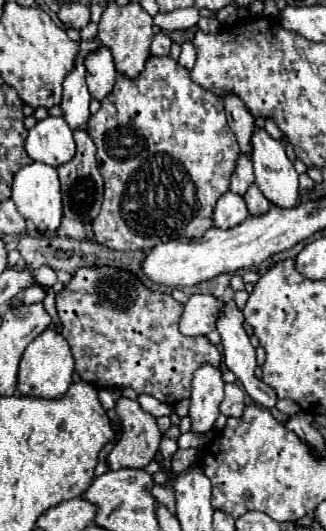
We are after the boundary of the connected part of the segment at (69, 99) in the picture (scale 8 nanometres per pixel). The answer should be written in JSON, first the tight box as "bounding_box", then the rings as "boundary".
{"bounding_box":[61,38,101,130],"boundary":[[[91,38],[91,40],[83,40],[79,44],[79,54],[77,54],[77,62],[75,68],[67,74],[65,82],[63,82],[63,100],[61,100],[61,108],[63,108],[63,118],[67,120],[67,124],[77,130],[77,128],[85,128],[87,120],[89,120],[89,102],[91,102],[91,94],[87,90],[87,82],[85,82],[85,60],[89,54],[97,52],[101,48],[99,38]]]}

